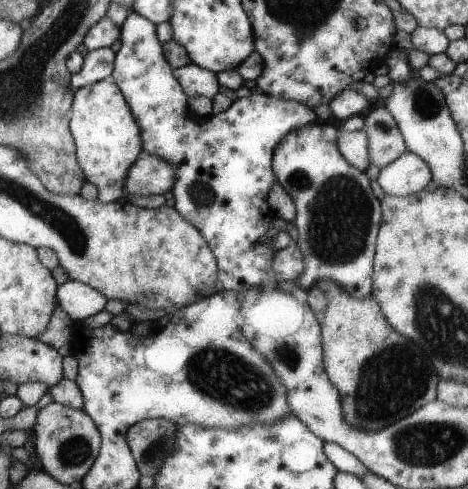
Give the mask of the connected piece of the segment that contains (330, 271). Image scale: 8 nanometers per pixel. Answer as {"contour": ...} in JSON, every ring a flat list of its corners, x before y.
{"contour":[[315,121,313,123,305,124,305,126,300,126,297,130,284,136,283,140,275,148,275,152,272,154,272,170,276,175,276,184,285,190,285,192,290,196,292,203,294,204,294,209,296,210,296,215,294,216,293,224,298,230,298,238,295,244,302,254,303,268,301,275,295,281,297,282,299,289,306,293,309,287,312,287,317,281,321,279,329,279,333,281,335,285,339,285,342,289,345,289,350,295,362,299,370,294,372,282,372,260,374,257,374,246,377,236,377,228,381,224,381,216,379,216,379,201,371,188,369,188,369,180,363,172,359,172,356,167,351,166,347,162,344,155,340,153,338,146,338,137,340,136,340,126,339,124,330,121,321,123]]}

